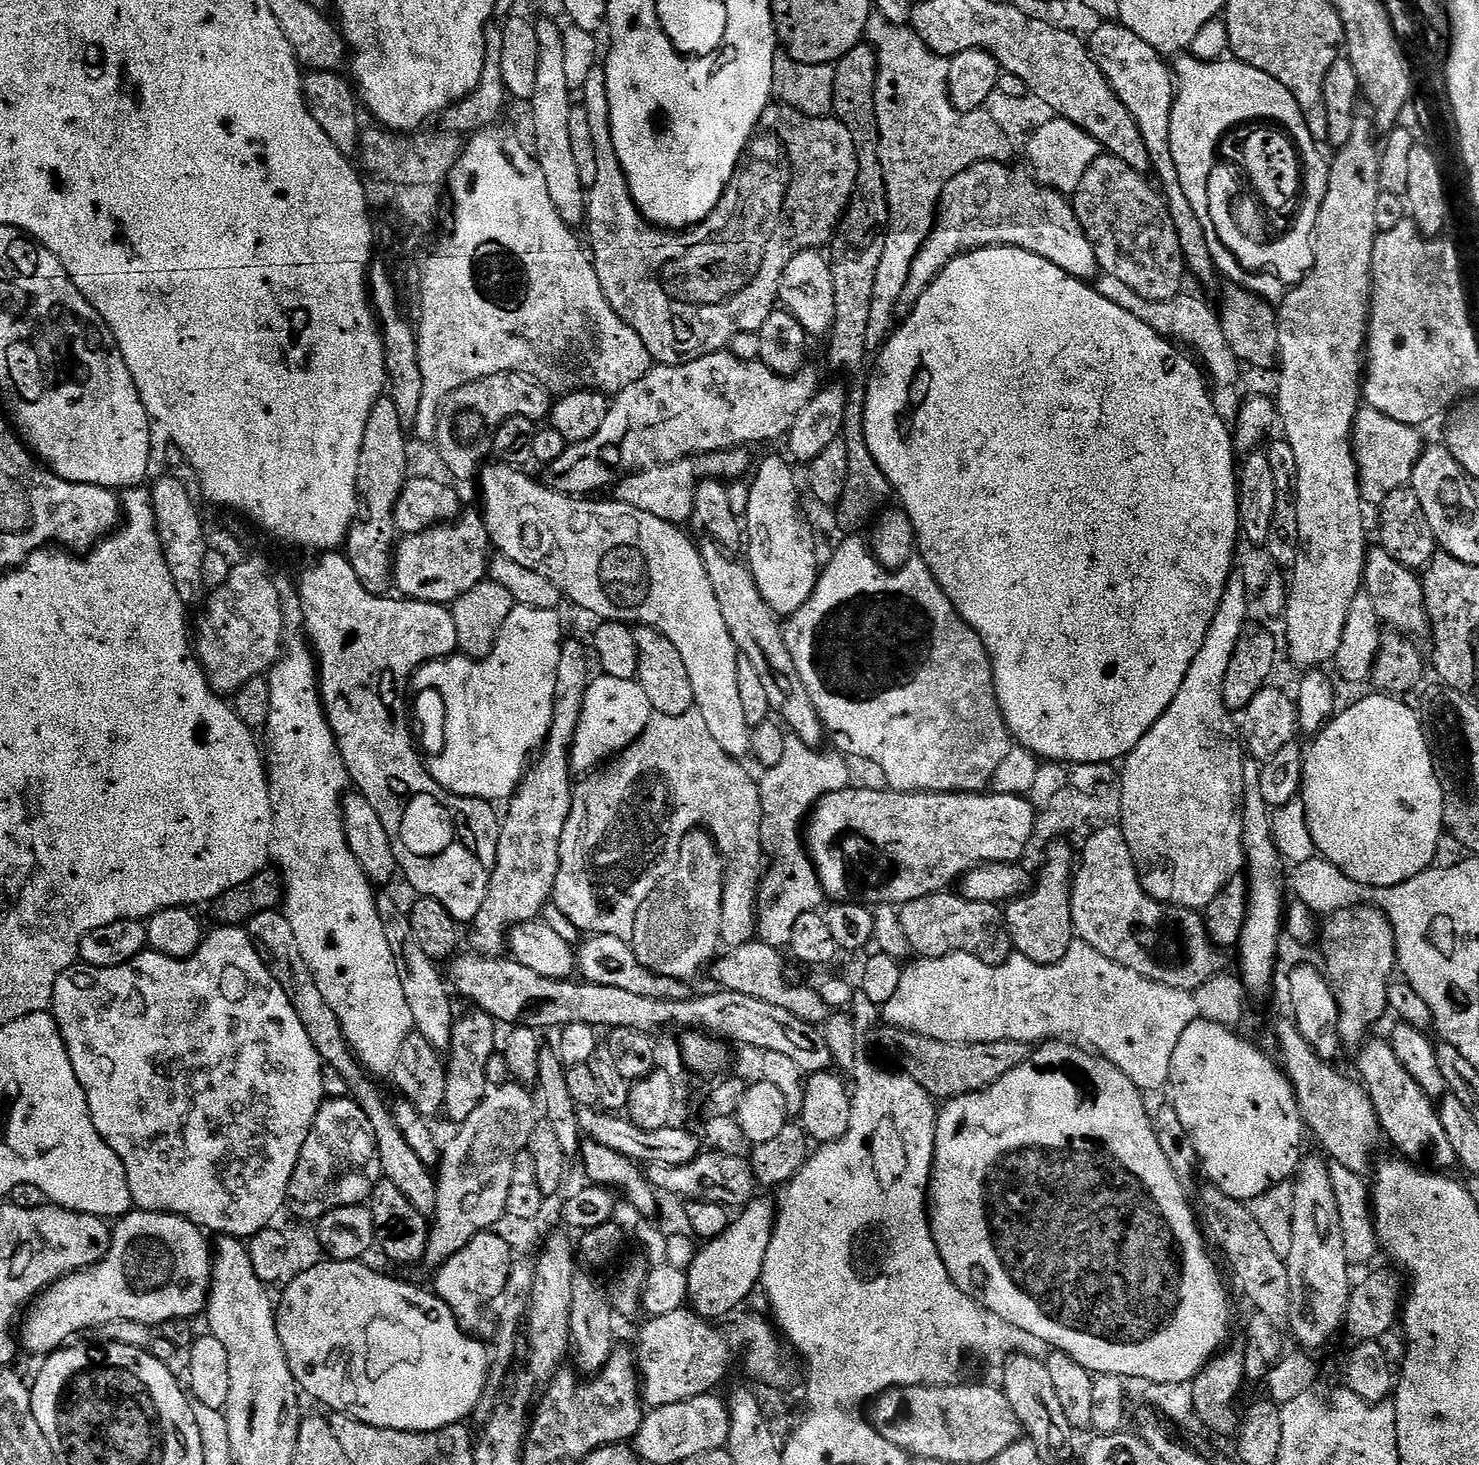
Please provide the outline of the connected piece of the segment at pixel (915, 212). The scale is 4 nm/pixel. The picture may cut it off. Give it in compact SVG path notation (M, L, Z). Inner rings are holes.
M876 10L868 19L866 40L875 48L880 67L876 75L876 117L880 131L882 174L886 178L886 194L890 202L888 237L882 250L882 262L878 262L878 274L874 278L870 327L866 329L869 349L879 350L884 347L894 331L894 325L897 323L896 308L901 307L900 299L902 290L906 290L906 282L910 278L910 266L936 224L936 214L946 184L950 182L950 178L962 174L962 170L981 164L984 160L1011 161L1014 140L1003 132L1002 127L998 126L988 111L959 112L954 107L948 93L949 57L939 56L937 52L930 50L911 27L896 25Z

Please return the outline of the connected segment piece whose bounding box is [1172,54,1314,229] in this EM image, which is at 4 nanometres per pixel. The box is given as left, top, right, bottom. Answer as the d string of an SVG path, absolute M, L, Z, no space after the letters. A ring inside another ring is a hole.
M1180 54L1175 60L1178 91L1176 103L1172 105L1172 157L1174 166L1178 166L1178 178L1182 178L1182 190L1186 198L1190 198L1190 206L1194 214L1198 214L1198 222L1211 229L1206 206L1207 186L1211 171L1216 166L1218 149L1222 144L1220 139L1235 124L1244 124L1247 120L1277 120L1289 128L1285 129L1292 138L1300 138L1306 147L1312 148L1314 141L1294 94L1290 94L1282 82L1270 78L1270 74L1235 58L1210 62L1198 60L1191 54Z

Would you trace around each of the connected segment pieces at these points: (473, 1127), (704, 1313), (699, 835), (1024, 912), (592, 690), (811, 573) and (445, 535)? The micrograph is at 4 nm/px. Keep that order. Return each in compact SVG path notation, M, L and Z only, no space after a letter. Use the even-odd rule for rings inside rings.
M508 1082L505 1088L489 1091L484 1097L478 1110L466 1121L463 1121L460 1137L449 1148L442 1152L442 1163L438 1168L438 1187L436 1190L436 1214L434 1227L428 1237L427 1263L441 1266L451 1260L458 1250L467 1246L480 1232L495 1229L496 1224L508 1212L508 1199L510 1188L514 1182L514 1174L518 1167L520 1155L525 1155L526 1149L531 1145L533 1136L538 1129L536 1122L536 1104L527 1087L516 1082Z
M753 1199L752 1203L747 1205L739 1213L740 1216L729 1223L727 1231L718 1238L707 1241L697 1251L693 1258L693 1264L687 1269L688 1274L688 1304L691 1311L697 1316L709 1322L720 1322L723 1316L728 1316L752 1291L761 1287L764 1279L764 1263L766 1262L766 1254L770 1250L770 1242L772 1235L776 1230L776 1222L778 1219L777 1205L772 1205L768 1200Z
M707 831L689 832L678 862L638 910L630 943L642 966L659 976L692 982L717 959L722 948L724 879L725 861L716 841Z
M1059 838L1045 849L1045 862L1037 871L1033 886L1024 895L1011 901L1004 910L1005 924L1011 934L1013 949L1036 965L1056 965L1075 943L1073 926L1072 878L1076 852Z
M597 675L588 687L584 713L576 730L576 741L572 744L573 769L588 774L619 756L648 728L653 715L650 698L646 698L646 690L642 690L639 679Z
M768 456L757 468L755 465L754 475L748 484L750 504L746 517L746 563L764 601L777 617L787 618L806 606L816 588L816 579L820 577L822 560L816 557L816 536L800 509L802 496L794 488L794 467L781 456Z
M465 511L455 522L431 528L429 532L404 536L397 543L394 553L394 588L401 597L451 606L458 598L462 598L462 594L474 590L474 586L478 586L486 579L490 572L488 527L484 524L484 517L479 511L467 512Z

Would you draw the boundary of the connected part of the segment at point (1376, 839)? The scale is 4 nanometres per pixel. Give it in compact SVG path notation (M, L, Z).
M1375 694L1352 704L1344 713L1333 715L1323 729L1314 736L1312 745L1306 748L1304 757L1304 777L1302 787L1302 799L1306 810L1306 822L1310 830L1310 838L1314 842L1317 853L1323 859L1328 860L1342 874L1346 874L1354 882L1364 885L1366 888L1389 888L1398 886L1410 878L1414 878L1420 872L1433 867L1436 851L1440 848L1440 834L1445 831L1444 826L1444 799L1442 798L1442 786L1440 778L1436 774L1436 761L1433 749L1430 747L1429 737L1426 735L1422 716L1408 704L1403 704L1403 699L1387 694Z

